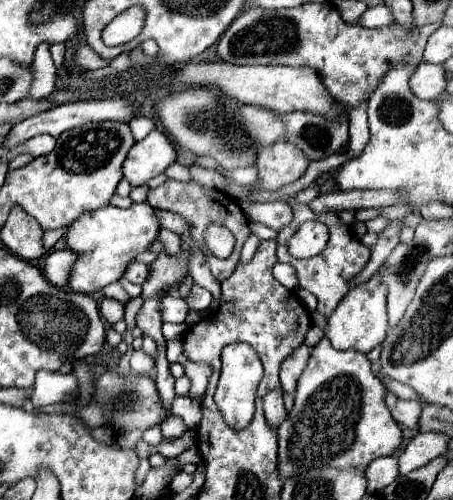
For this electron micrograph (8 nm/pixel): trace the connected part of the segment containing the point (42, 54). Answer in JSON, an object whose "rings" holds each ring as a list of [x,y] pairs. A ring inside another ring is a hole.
{"rings":[[[40,45],[34,55],[34,65],[32,65],[32,85],[28,91],[28,97],[48,97],[56,89],[56,67],[50,57],[48,45]]]}

